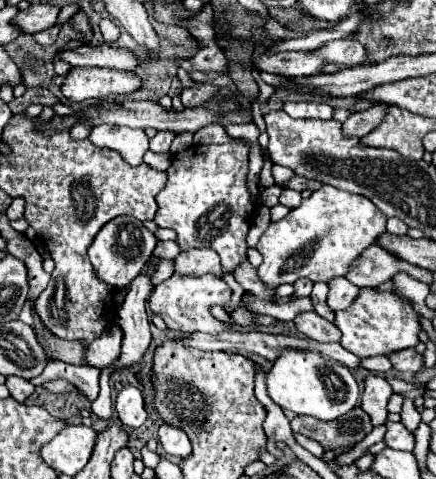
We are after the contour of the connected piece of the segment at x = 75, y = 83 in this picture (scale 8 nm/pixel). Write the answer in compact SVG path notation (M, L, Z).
M74 67L68 77L64 79L62 85L62 93L64 97L68 97L70 101L84 101L84 99L104 99L108 95L114 93L130 93L134 89L140 87L140 79L132 73L126 71L116 71L116 69L102 69L102 67Z

